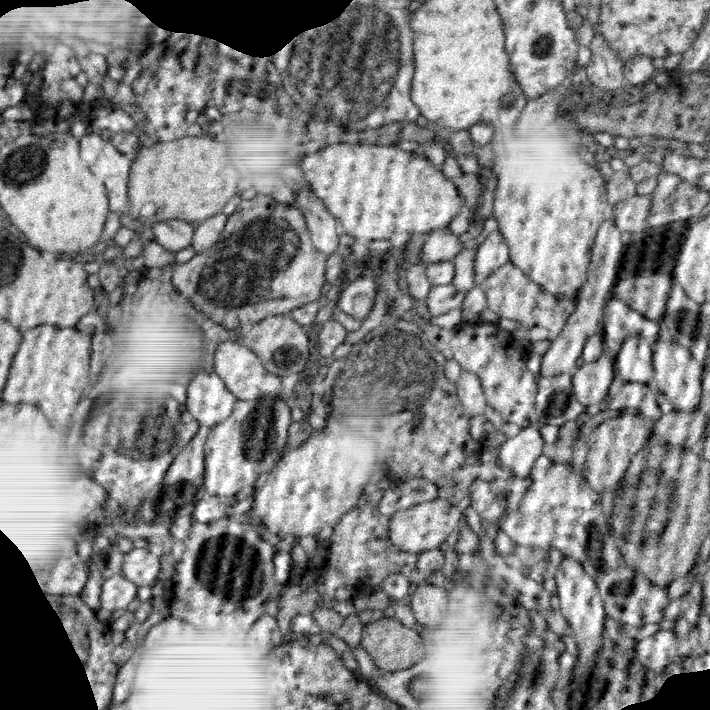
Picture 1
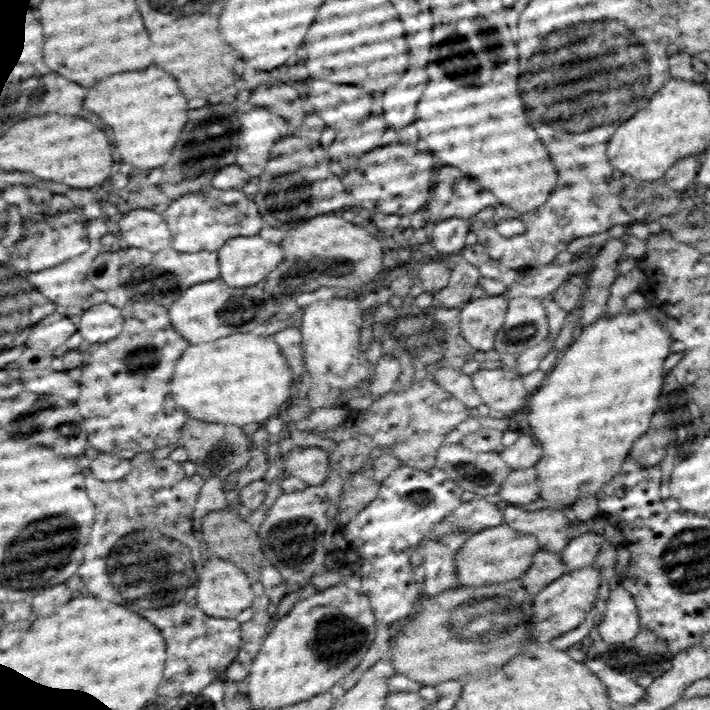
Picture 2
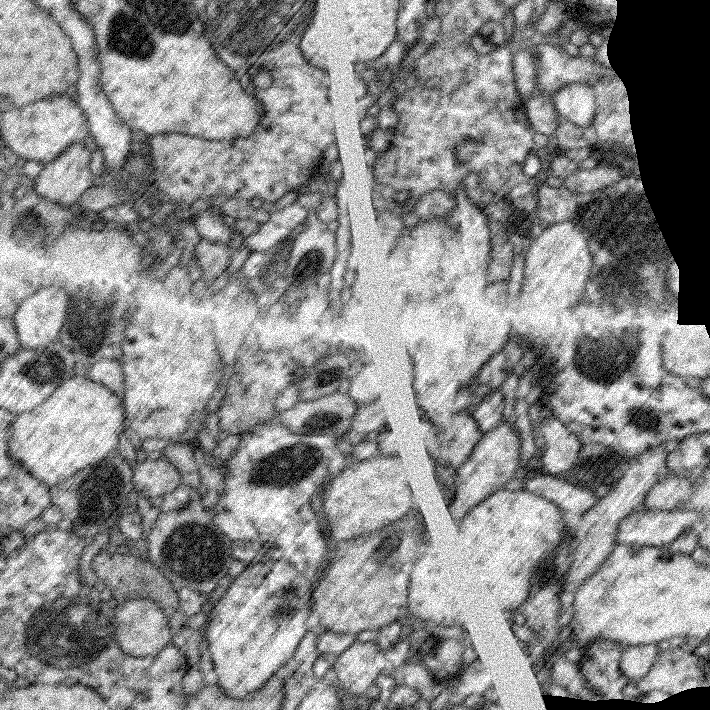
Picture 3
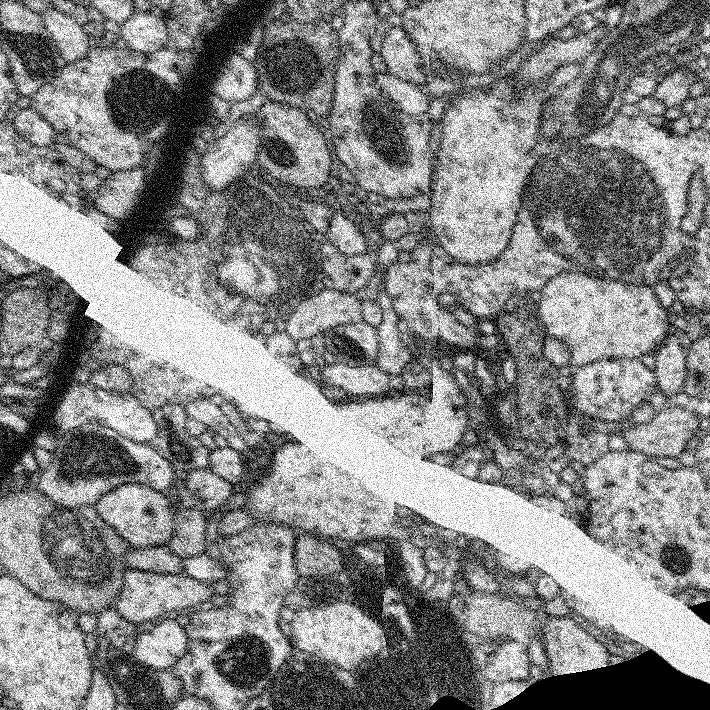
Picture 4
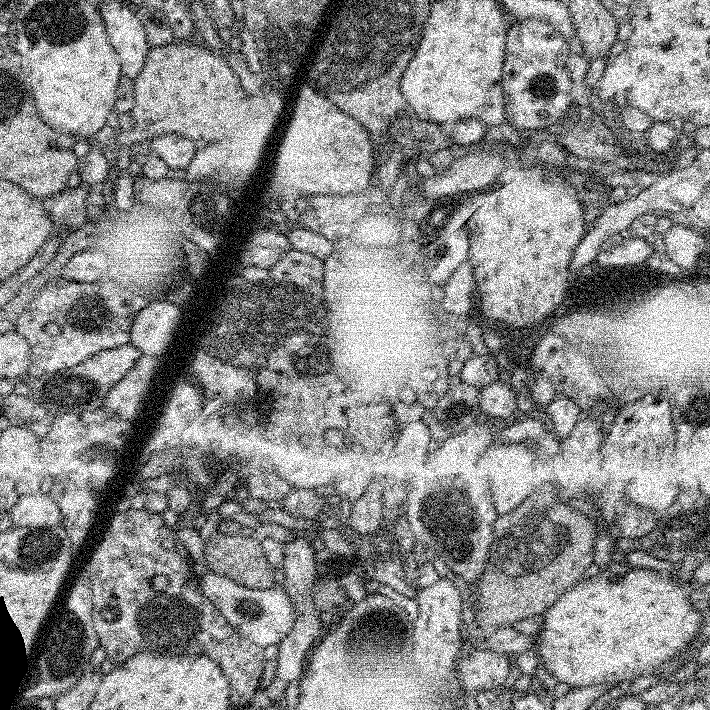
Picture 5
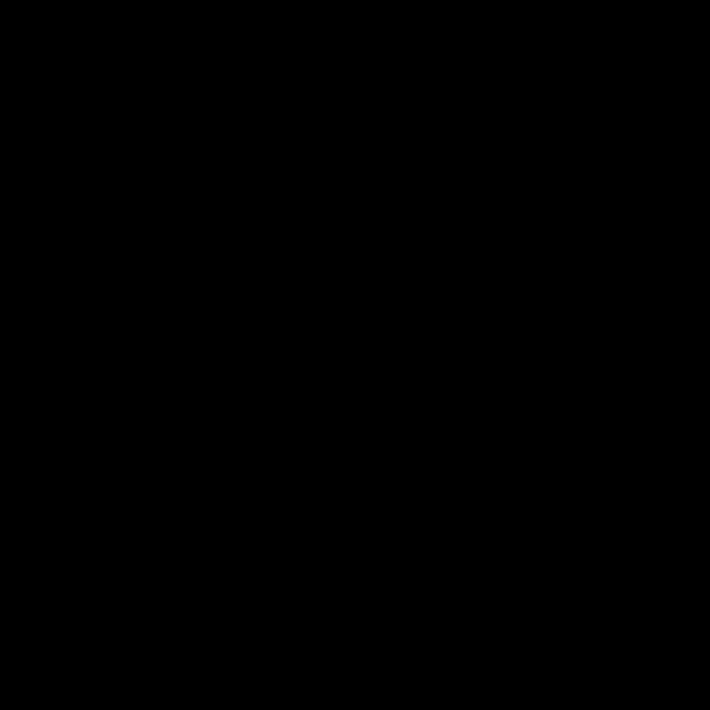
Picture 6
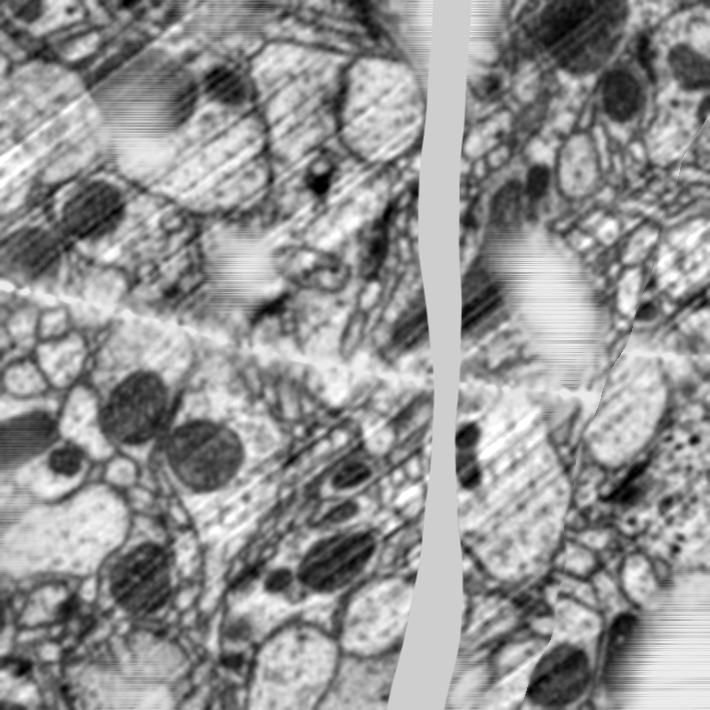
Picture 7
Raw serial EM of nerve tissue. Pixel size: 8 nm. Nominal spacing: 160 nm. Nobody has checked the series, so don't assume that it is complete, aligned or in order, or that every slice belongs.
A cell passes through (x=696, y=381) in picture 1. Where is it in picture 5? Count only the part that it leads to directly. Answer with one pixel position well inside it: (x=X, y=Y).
(x=582, y=451)

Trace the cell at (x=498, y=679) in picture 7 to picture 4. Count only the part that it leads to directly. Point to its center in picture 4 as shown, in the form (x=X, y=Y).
(x=13, y=637)

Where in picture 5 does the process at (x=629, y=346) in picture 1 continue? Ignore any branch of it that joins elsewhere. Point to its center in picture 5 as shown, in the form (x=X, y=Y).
(x=565, y=415)

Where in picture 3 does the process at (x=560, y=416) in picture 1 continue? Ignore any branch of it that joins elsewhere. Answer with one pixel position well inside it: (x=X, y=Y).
(x=329, y=415)

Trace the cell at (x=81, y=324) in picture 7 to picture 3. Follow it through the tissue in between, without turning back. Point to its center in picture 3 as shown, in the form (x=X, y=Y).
(x=24, y=227)

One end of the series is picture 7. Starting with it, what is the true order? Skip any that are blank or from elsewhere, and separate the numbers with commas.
7, 3, 2, 4, 5, 1

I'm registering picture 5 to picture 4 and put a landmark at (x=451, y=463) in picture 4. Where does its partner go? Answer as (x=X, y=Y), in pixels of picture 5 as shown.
(x=584, y=227)

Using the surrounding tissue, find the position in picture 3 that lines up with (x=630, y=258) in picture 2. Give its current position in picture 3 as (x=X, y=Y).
(x=403, y=139)

